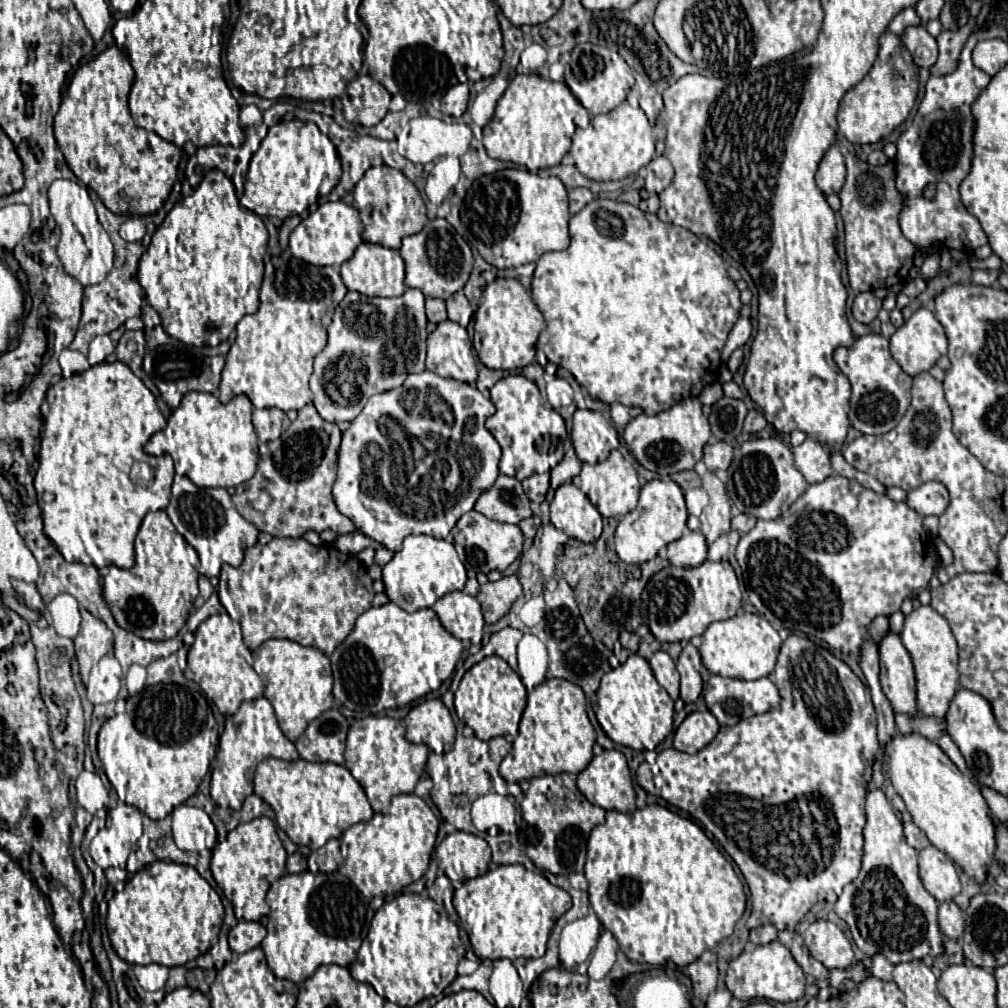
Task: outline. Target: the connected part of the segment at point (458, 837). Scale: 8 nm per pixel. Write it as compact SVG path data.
M453 832L435 848L434 858L451 880L469 880L487 872L491 848L475 834Z

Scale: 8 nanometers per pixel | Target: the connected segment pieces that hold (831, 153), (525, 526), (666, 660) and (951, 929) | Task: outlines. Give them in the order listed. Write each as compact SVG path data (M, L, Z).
M835 144L823 156L819 170L815 174L815 180L825 196L837 194L845 184L845 158Z
M525 518L525 520L521 520L521 522L519 522L519 528L521 528L523 536L525 536L525 544L523 544L523 548L527 550L527 548L533 544L533 538L535 538L535 532L537 532L533 518Z
M659 650L651 656L649 664L653 668L653 674L655 674L657 682L667 690L667 694L673 700L679 700L679 674L677 674L675 662L669 658L669 654Z
M951 900L939 906L939 928L949 938L961 938L965 930L965 918L961 908Z

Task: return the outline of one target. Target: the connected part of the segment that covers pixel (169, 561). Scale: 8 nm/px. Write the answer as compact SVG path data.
M165 510L149 512L139 528L139 534L135 538L135 566L129 570L111 566L109 574L105 576L103 582L103 596L109 604L109 610L113 612L117 624L125 628L127 632L133 632L139 638L145 640L169 640L177 636L177 632L185 626L191 604L195 602L199 594L197 567L199 566L199 556L187 542L185 538L175 530L171 524L169 516Z

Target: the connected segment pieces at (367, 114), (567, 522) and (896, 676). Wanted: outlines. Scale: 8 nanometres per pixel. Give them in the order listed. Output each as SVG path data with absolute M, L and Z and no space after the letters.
M359 74L341 96L343 116L361 126L375 126L389 112L391 94L373 78Z
M573 482L561 484L555 490L551 522L569 538L581 542L595 542L601 536L601 514Z
M887 632L879 642L881 686L895 714L919 714L917 710L917 680L909 652L897 634Z

